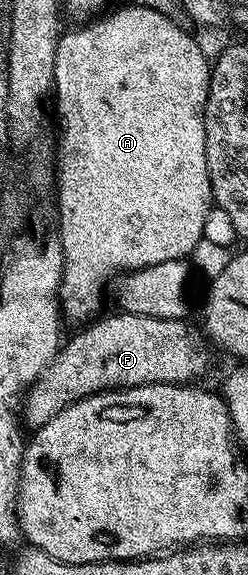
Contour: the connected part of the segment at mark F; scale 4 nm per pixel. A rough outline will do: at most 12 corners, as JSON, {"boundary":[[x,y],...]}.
{"boundary":[[114,313],[60,345],[22,399],[28,427],[91,394],[191,384],[190,321]]}

